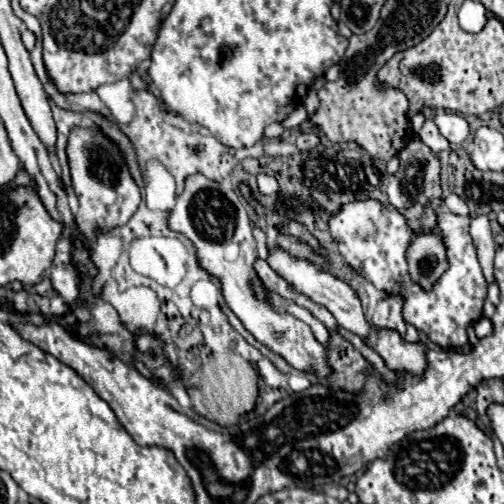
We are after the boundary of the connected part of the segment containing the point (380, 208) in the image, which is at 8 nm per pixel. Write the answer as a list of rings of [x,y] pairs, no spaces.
[[[376,199],[352,201],[340,207],[336,215],[330,215],[328,227],[330,235],[336,241],[340,255],[346,259],[352,269],[368,279],[376,289],[398,295],[404,301],[402,317],[408,325],[414,325],[420,333],[428,337],[434,345],[442,349],[458,349],[468,343],[466,329],[482,317],[482,305],[486,299],[488,283],[482,275],[482,267],[476,257],[476,247],[468,233],[470,217],[454,215],[450,211],[440,211],[436,215],[434,233],[442,237],[448,255],[448,271],[432,285],[430,291],[424,291],[408,275],[406,249],[408,243],[416,237],[416,231],[408,227],[408,221],[394,207],[386,207]]]

